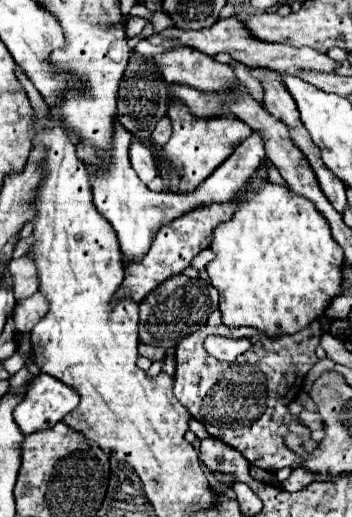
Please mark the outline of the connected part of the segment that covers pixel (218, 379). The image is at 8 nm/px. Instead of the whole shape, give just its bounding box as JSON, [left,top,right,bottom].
[174,310,322,472]

